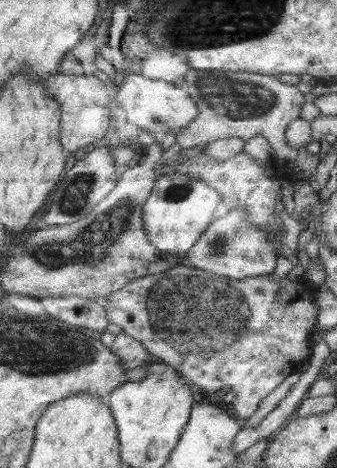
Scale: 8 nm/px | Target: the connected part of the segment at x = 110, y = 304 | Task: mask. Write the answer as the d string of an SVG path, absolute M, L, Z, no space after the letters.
M180 265L129 281L122 289L106 296L104 311L109 323L120 325L126 335L137 339L152 355L175 367L183 379L194 383L194 387L214 393L224 385L229 385L236 397L232 403L234 416L242 421L248 419L258 409L262 399L272 393L288 375L298 371L313 353L314 343L309 337L309 327L318 317L316 294L317 286L310 286L305 278L293 282L288 276L275 280L268 274L235 280L211 271Z

